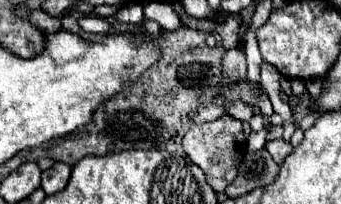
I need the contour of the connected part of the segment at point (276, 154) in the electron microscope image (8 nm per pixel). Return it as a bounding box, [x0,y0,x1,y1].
[265,140,293,164]

